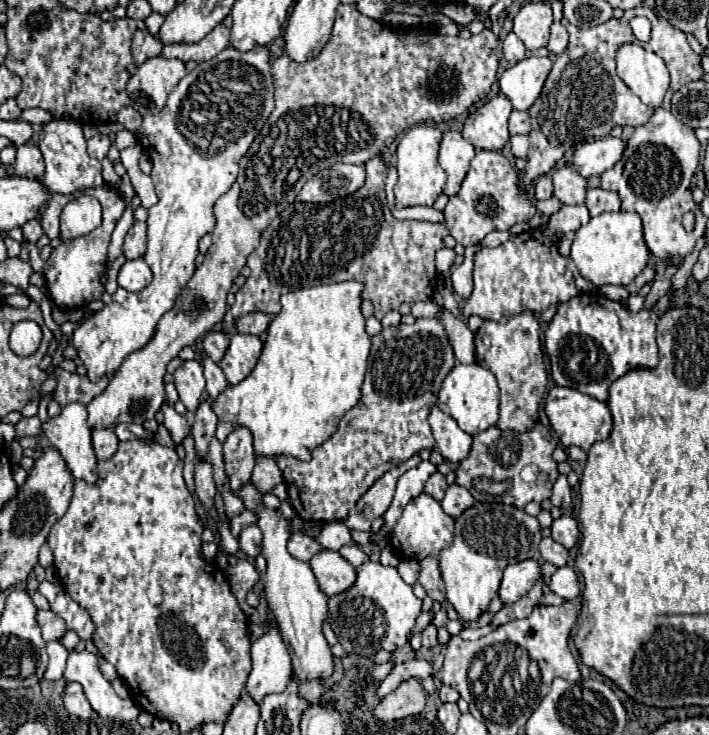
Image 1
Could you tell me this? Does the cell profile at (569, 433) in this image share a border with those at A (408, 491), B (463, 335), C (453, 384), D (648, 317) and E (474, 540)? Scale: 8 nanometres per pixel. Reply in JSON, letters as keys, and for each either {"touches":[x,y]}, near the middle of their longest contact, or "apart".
{"A":"apart","B":"apart","C":"apart","D":{"touches":[579,391]},"E":"apart"}

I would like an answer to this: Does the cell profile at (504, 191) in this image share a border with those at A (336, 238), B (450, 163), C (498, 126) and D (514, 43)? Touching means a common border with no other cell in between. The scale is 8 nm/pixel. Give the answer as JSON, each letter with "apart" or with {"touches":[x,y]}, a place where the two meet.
{"A":{"touches":[446,227]},"B":{"touches":[464,176]},"C":{"touches":[488,149]},"D":"apart"}

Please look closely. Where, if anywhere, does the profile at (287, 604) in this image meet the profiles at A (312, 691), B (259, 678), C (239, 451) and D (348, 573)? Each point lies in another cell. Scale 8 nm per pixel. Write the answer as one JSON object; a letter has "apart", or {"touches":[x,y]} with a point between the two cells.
{"A":{"touches":[312,679]},"B":{"touches":[284,643]},"C":{"touches":[242,487]},"D":{"touches":[317,581]}}

